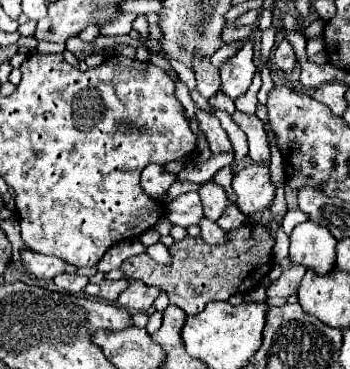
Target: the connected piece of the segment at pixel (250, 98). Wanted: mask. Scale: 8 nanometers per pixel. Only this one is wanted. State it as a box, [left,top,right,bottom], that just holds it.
[235,72,261,113]

